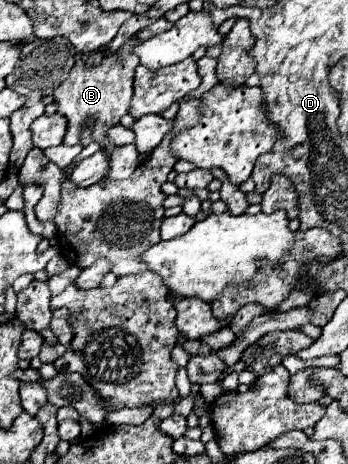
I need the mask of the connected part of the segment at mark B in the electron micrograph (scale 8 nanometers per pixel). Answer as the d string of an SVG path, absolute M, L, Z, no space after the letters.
M136 36L128 38L126 44L110 54L108 48L102 50L102 60L98 66L88 66L86 56L78 56L76 64L72 66L68 78L54 90L54 100L58 102L58 112L68 118L68 132L64 144L84 144L90 142L104 142L108 138L110 126L118 124L124 114L128 114L128 106L132 100L132 80L134 70L140 64L138 56L132 52L134 44L140 44Z

